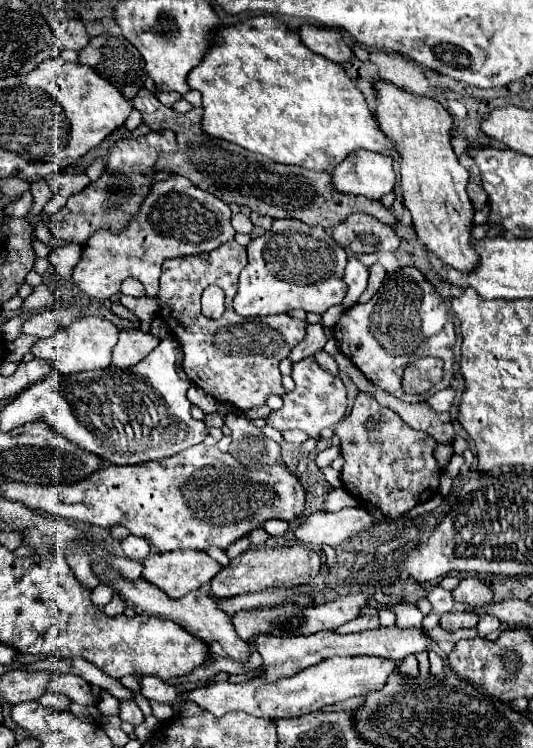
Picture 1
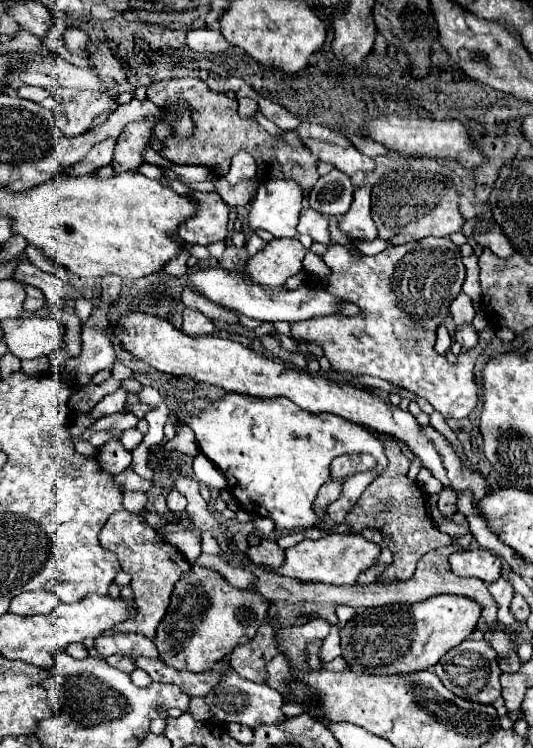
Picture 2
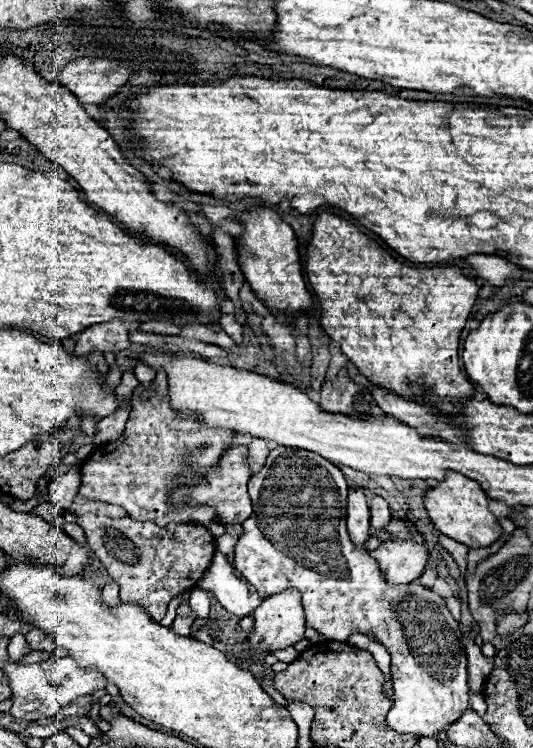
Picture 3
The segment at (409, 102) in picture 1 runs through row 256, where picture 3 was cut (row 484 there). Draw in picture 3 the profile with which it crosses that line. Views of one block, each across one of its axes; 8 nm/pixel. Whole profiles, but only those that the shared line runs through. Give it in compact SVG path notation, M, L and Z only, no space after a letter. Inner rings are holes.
M448 472L446 478L442 482L438 482L438 486L428 490L428 494L424 498L424 506L430 514L436 530L440 530L444 536L468 546L470 550L486 548L502 536L502 526L500 526L498 518L488 510L486 492L474 480L470 480L462 474Z

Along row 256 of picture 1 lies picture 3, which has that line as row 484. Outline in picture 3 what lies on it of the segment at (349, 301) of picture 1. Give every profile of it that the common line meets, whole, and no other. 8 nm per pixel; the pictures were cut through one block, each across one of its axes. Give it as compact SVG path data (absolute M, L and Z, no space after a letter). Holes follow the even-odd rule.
M349 484L347 502L347 530L356 546L366 548L366 540L370 538L370 512L364 488Z

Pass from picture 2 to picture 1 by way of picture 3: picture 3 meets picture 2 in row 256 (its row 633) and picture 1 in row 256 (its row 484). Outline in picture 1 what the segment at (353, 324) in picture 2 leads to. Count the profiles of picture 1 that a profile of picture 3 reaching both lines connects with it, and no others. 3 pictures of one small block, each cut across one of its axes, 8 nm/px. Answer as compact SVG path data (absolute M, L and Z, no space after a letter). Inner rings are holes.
M296 218L274 220L270 230L266 230L262 236L254 238L248 244L248 264L240 274L240 286L234 296L234 310L244 318L282 314L282 312L296 310L296 308L300 308L304 312L322 314L330 306L340 304L346 294L346 284L342 280L346 260L348 260L348 256L346 256L344 248L334 242L332 234L326 228L310 226Z

